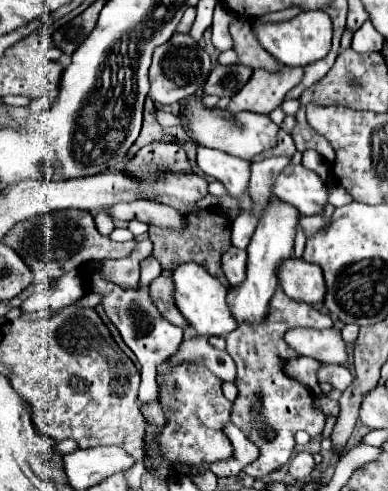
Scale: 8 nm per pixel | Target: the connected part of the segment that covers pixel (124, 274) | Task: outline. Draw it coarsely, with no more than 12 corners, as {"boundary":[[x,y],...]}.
{"boundary":[[141,239],[123,259],[103,261],[109,281],[139,281],[139,263],[151,255]]}

